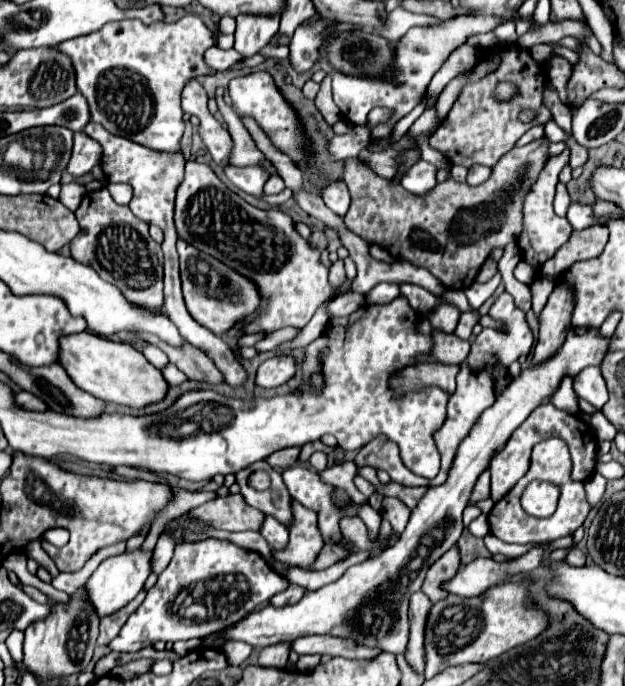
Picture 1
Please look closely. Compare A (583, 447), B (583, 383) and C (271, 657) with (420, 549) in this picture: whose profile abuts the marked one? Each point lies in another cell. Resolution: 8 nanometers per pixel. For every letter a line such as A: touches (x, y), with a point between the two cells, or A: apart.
A: touches (515, 430)
B: touches (585, 367)
C: touches (273, 644)

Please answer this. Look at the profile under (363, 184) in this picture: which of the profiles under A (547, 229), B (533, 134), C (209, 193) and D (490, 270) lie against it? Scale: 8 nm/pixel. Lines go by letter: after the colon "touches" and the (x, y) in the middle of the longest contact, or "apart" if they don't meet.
A: touches (522, 199)
B: touches (529, 143)
C: apart
D: touches (486, 259)

